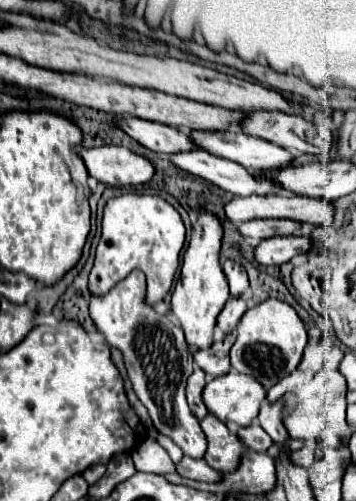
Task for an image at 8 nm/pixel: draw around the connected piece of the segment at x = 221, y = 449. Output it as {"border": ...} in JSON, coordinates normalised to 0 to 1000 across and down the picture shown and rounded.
{"border":[[[601,826],[567,834],[562,850],[584,874],[584,898],[573,918],[624,946],[657,942],[691,902],[680,878],[652,866],[635,846],[624,846]]]}

